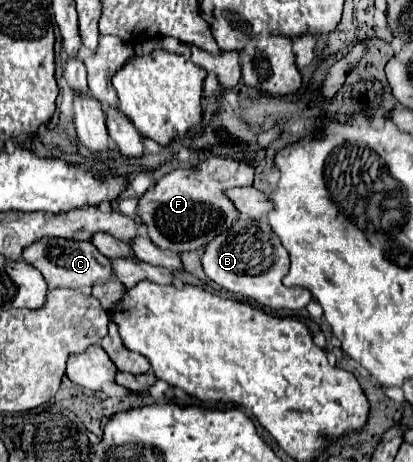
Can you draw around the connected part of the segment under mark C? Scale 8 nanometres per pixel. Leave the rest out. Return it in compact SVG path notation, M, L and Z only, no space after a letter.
M39 238L23 250L23 260L35 266L49 288L81 288L101 284L111 278L111 262L91 242L77 242L65 238Z

